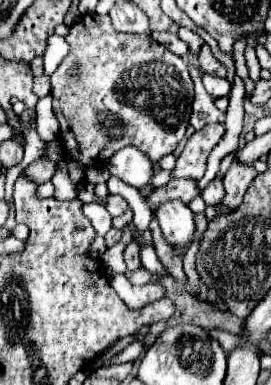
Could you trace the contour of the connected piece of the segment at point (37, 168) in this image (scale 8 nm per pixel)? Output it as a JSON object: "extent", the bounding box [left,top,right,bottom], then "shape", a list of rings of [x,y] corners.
{"extent":[25,158,57,184],"shape":[[[39,158],[37,162],[33,162],[33,164],[29,164],[25,168],[25,174],[29,174],[29,178],[35,178],[37,184],[43,184],[43,182],[47,182],[47,180],[53,178],[55,170],[57,170],[57,164],[53,160]]]}

